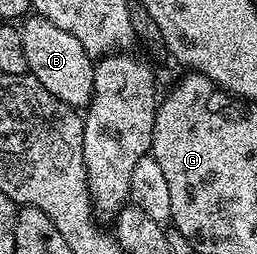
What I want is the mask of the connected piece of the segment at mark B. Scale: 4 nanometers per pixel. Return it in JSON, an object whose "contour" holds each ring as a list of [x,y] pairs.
{"contour":[[[42,17],[28,18],[27,24],[22,24],[23,32],[23,63],[26,70],[41,81],[45,89],[53,93],[53,96],[67,102],[71,107],[83,109],[91,102],[93,93],[93,81],[95,80],[95,68],[92,56],[73,37],[73,33],[65,33],[65,29],[57,29],[53,21]]]}

